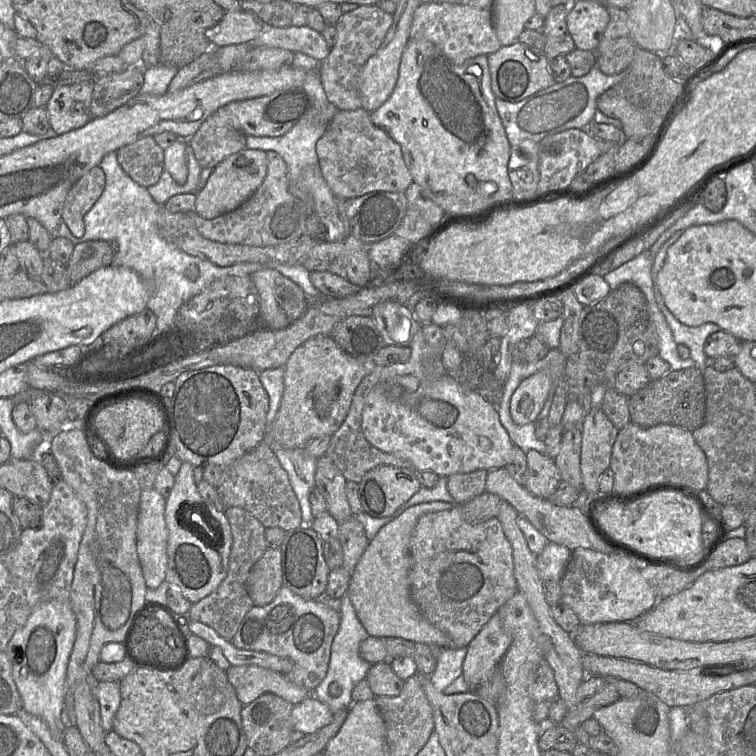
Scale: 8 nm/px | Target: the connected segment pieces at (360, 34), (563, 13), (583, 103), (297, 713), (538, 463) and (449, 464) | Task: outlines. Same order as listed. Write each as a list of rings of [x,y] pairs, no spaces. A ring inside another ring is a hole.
[[[359,5],[343,14],[335,24],[337,41],[330,54],[320,64],[320,79],[328,100],[338,110],[362,108],[359,93],[359,78],[366,62],[382,45],[394,17],[377,5]]]
[[[560,4],[552,7],[545,18],[542,33],[545,36],[544,53],[548,59],[559,55],[566,56],[576,46],[567,28],[567,15],[570,4]]]
[[[594,65],[582,77],[571,76],[564,82],[555,83],[519,102],[509,102],[496,97],[497,111],[510,145],[515,146],[525,139],[540,142],[548,135],[568,129],[583,129],[592,121],[611,124],[622,129],[620,120],[611,118],[597,109],[597,99],[603,92],[621,82],[626,75],[627,70],[614,75],[606,75],[597,65]]]
[[[310,695],[302,702],[294,705],[291,713],[296,733],[312,734],[328,725],[334,714],[329,707]]]
[[[536,450],[526,453],[527,478],[524,487],[534,496],[548,499],[561,483],[555,460]]]
[[[449,374],[435,381],[421,381],[405,375],[379,382],[366,398],[361,428],[367,441],[377,449],[407,460],[414,470],[432,471],[439,477],[505,468],[513,458],[515,446],[500,422],[497,409]]]

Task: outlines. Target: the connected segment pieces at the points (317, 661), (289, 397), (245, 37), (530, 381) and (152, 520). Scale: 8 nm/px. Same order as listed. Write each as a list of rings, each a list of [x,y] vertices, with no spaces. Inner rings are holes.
[[[282,586],[275,599],[266,606],[252,606],[231,640],[239,649],[266,652],[294,662],[287,678],[310,692],[326,675],[331,646],[340,625],[339,611],[318,600],[308,600]]]
[[[318,335],[315,337],[312,337],[310,339],[308,339],[306,342],[304,342],[302,345],[300,345],[290,356],[290,358],[288,359],[285,367],[284,367],[284,392],[282,395],[282,400],[280,403],[280,407],[279,410],[276,414],[276,417],[273,421],[273,423],[268,427],[267,426],[267,418],[266,418],[266,436],[265,439],[262,442],[267,442],[268,445],[272,445],[272,444],[277,444],[282,448],[286,448],[286,449],[295,449],[295,448],[304,448],[306,447],[306,445],[313,439],[320,437],[320,436],[333,436],[334,433],[340,428],[340,426],[342,425],[342,423],[344,422],[344,420],[347,417],[347,414],[349,412],[351,403],[352,403],[352,399],[354,396],[354,393],[357,389],[357,387],[359,386],[359,384],[361,383],[361,381],[363,380],[363,378],[367,375],[368,373],[368,367],[367,365],[364,365],[362,363],[360,363],[359,361],[357,361],[356,359],[354,359],[352,356],[350,356],[349,354],[347,354],[345,351],[343,351],[335,342],[335,340],[333,339],[333,337],[331,335]]]
[[[225,11],[221,21],[206,30],[205,35],[214,48],[251,43],[265,28],[265,24],[248,11]]]
[[[550,349],[544,358],[547,358],[547,367],[524,379],[512,394],[510,414],[516,424],[535,423],[552,385],[555,392],[563,378],[567,357],[560,349]]]
[[[154,488],[141,491],[136,547],[148,589],[158,588],[166,578],[168,529],[165,506],[166,499]]]

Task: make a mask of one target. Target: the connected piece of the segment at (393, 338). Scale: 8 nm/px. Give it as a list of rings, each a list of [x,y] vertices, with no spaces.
[[[391,300],[378,303],[373,309],[372,317],[384,343],[390,346],[408,347],[422,326],[413,311]]]

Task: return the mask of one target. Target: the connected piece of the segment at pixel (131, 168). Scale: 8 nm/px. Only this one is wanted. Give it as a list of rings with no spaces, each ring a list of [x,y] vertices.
[[[145,136],[116,151],[116,158],[124,172],[137,184],[149,187],[157,183],[164,169],[163,149],[154,141],[153,136]]]

